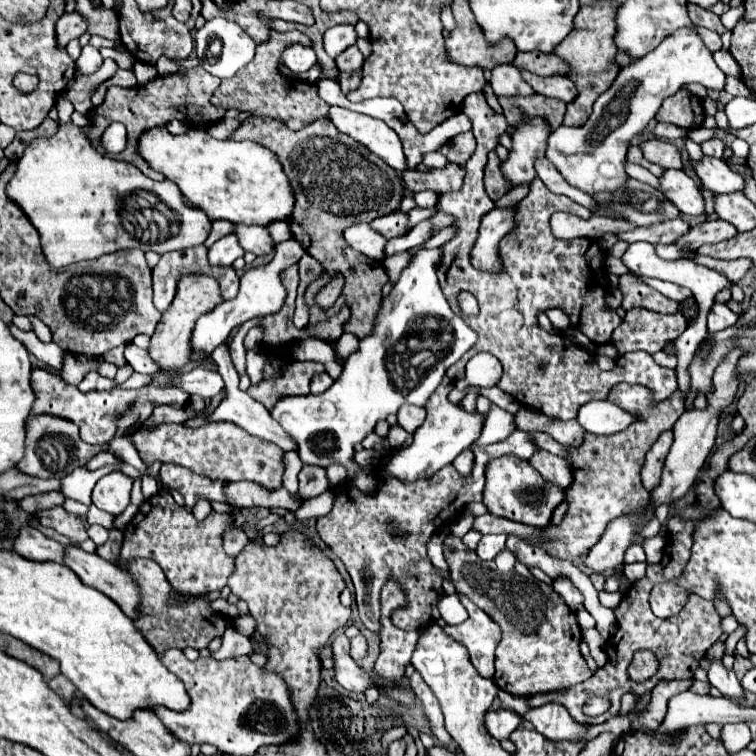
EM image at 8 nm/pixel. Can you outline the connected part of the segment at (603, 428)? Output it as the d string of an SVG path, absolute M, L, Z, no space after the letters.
M589 401L579 409L579 425L595 435L611 435L619 429L625 429L629 423L635 423L635 415L619 409L611 401Z

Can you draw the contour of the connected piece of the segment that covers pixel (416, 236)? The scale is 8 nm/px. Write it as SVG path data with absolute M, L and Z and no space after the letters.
M421 221L407 235L397 237L397 239L389 239L387 247L385 247L385 253L395 255L395 253L401 253L401 251L409 251L413 247L419 247L431 237L431 231L433 231L433 223L431 221Z

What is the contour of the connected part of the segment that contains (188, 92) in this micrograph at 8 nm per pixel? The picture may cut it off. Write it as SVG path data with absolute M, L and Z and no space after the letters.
M193 67L193 69L187 69L185 77L181 77L179 73L173 73L173 75L157 75L153 81L149 81L147 85L135 85L131 89L123 89L123 87L109 87L107 91L107 97L105 97L105 103L97 109L91 109L89 111L89 119L91 123L87 127L83 127L87 133L91 133L91 139L95 145L99 145L99 139L101 139L101 133L105 131L107 125L119 121L127 127L127 147L113 155L115 159L121 159L121 161L127 161L127 163L135 163L135 167L141 169L143 175L147 175L149 179L165 179L161 173L153 171L149 167L149 163L137 153L137 145L139 145L139 137L141 133L145 133L147 129L153 129L153 127L163 127L171 121L181 121L183 125L195 129L195 127L209 127L217 121L223 119L225 115L225 109L223 107L215 107L211 105L211 95L217 87L219 79L209 75L203 67Z

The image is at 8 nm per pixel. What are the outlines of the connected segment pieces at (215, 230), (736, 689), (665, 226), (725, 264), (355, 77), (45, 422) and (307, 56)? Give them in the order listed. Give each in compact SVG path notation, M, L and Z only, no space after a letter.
M216 220L212 222L209 237L206 239L204 245L210 248L221 237L231 234L234 231L234 226L231 222L225 220Z
M713 661L707 669L707 675L709 675L709 683L713 687L717 687L725 697L731 697L733 701L743 703L745 691L741 687L741 683L737 681L733 669L727 669L721 661Z
M677 217L677 219L661 221L661 223L655 223L649 227L635 227L633 231L619 233L617 237L627 243L647 241L647 243L659 245L659 243L673 243L677 237L685 235L685 231L689 231L689 225L681 217Z
M697 255L695 257L699 265L705 265L705 267L711 267L711 269L719 269L729 281L739 281L747 271L749 267L753 265L751 261L747 259L737 259L737 261L719 261L719 259L711 259L707 255Z
M339 73L339 85L343 93L357 89L361 83L361 73Z
M37 415L37 417L31 417L27 421L25 455L19 461L19 465L15 465L15 469L25 473L25 475L31 475L31 477L41 477L41 479L57 477L57 479L63 479L73 469L83 467L89 459L93 459L101 451L107 451L107 443L105 445L83 443L81 437L79 437L77 425L71 425L71 421L51 417L51 415Z
M293 45L289 49L283 51L281 59L287 63L287 67L293 71L293 73L303 73L303 71L309 71L317 57L315 57L315 51L311 47L303 47L303 45Z

